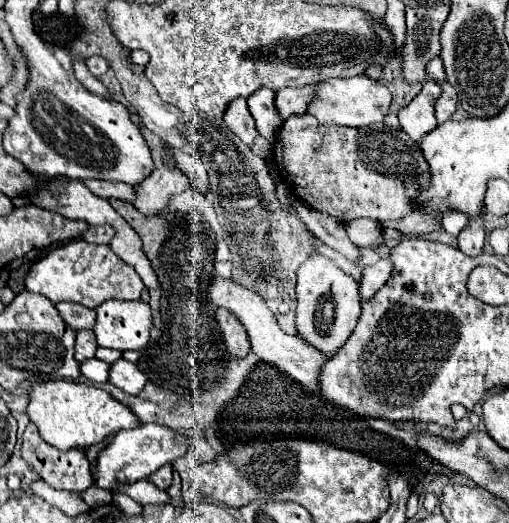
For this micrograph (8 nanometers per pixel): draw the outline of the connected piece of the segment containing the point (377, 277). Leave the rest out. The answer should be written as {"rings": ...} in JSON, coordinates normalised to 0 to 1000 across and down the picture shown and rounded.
{"rings":[[[747,495],[739,507],[719,511],[715,526],[711,526],[711,537],[707,537],[711,576],[731,572],[731,564],[766,533],[770,518],[774,514],[770,514],[770,499],[766,495]]]}

